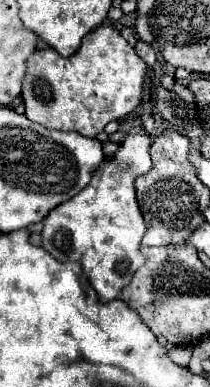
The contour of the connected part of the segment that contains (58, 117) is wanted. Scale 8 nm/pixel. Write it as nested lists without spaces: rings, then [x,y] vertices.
[[[101,25],[89,35],[85,35],[79,51],[71,57],[61,57],[55,49],[39,49],[35,55],[31,55],[21,97],[25,103],[25,115],[31,121],[47,129],[77,131],[85,137],[95,139],[99,133],[105,131],[107,123],[123,119],[141,103],[145,81],[147,81],[147,65],[141,61],[135,49],[123,39],[117,27]]]

